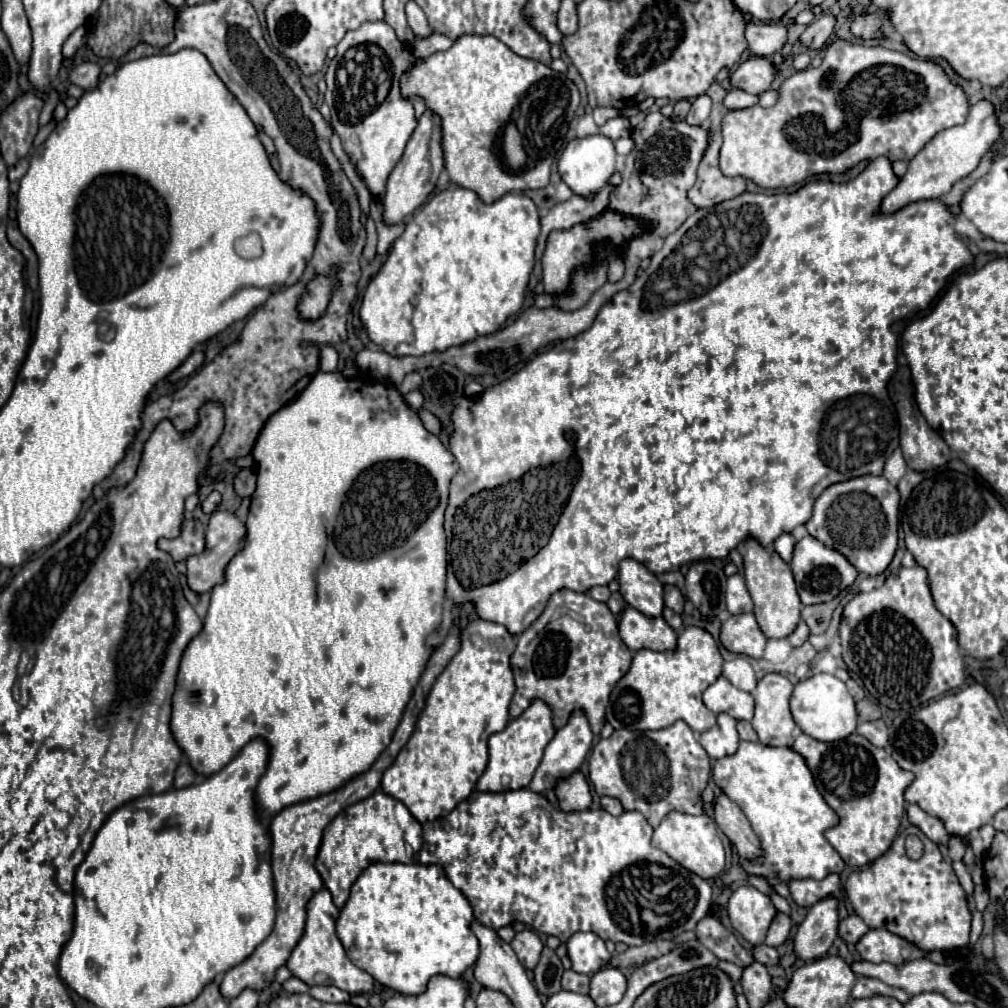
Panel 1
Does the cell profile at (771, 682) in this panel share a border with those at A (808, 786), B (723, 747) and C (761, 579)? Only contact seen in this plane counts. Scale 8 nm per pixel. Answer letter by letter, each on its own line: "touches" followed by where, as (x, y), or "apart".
A: touches (773, 745)
B: apart
C: apart

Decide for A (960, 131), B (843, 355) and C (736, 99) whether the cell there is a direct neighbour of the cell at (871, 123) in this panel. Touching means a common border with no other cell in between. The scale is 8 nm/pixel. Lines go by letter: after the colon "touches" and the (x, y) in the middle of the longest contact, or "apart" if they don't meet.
A: touches (939, 132)
B: touches (882, 155)
C: touches (743, 107)

